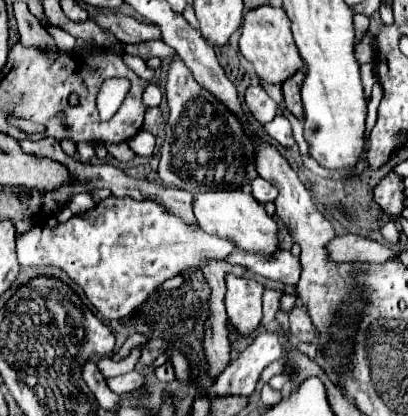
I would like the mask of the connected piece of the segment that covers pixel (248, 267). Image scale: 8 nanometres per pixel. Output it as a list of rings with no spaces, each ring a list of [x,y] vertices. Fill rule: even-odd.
[[[279,249],[271,259],[265,259],[261,255],[247,255],[247,253],[231,253],[225,259],[227,263],[241,265],[247,273],[261,275],[273,281],[281,281],[285,285],[295,285],[299,281],[301,265],[299,259],[291,255],[291,251]]]

